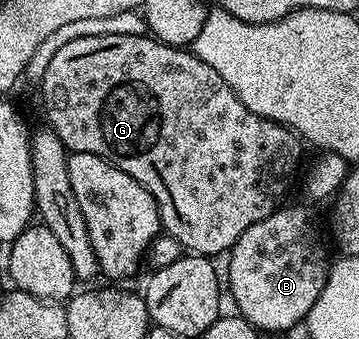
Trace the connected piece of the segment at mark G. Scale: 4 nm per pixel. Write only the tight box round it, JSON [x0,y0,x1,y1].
[40,33,301,254]

